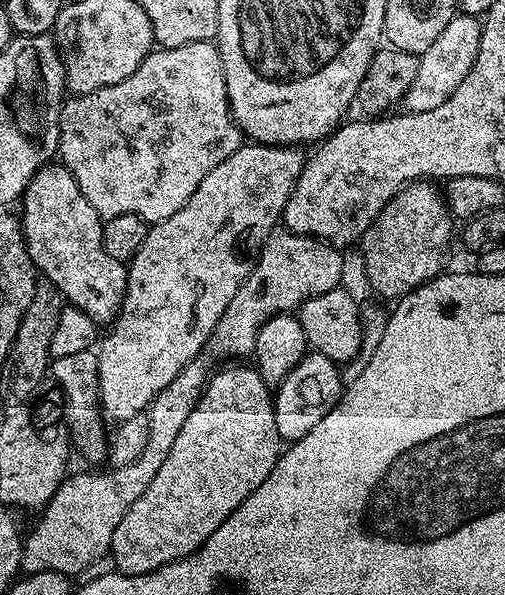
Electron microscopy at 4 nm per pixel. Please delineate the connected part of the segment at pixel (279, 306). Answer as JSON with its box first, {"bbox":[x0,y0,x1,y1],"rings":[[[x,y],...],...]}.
{"bbox":[20,231,344,575],"rings":[[[273,231],[269,233],[264,244],[260,246],[254,257],[254,264],[250,275],[245,281],[241,281],[238,291],[234,295],[234,299],[230,299],[230,303],[226,307],[226,311],[222,311],[222,319],[218,319],[218,323],[214,327],[214,331],[208,337],[206,351],[201,353],[199,357],[195,357],[190,363],[186,363],[186,367],[182,367],[182,371],[178,371],[178,375],[174,375],[174,379],[170,379],[170,383],[166,387],[162,387],[162,391],[158,391],[158,395],[152,400],[146,412],[148,422],[150,423],[150,436],[146,438],[146,451],[142,451],[142,455],[138,455],[138,459],[134,459],[134,463],[126,463],[126,467],[118,467],[117,469],[109,468],[108,473],[76,473],[65,476],[64,482],[58,487],[58,491],[54,491],[54,495],[44,506],[39,514],[40,522],[32,529],[32,534],[23,538],[24,550],[20,556],[20,567],[25,574],[41,573],[42,571],[56,571],[57,573],[66,573],[69,575],[79,575],[86,567],[90,567],[90,563],[94,563],[99,557],[105,556],[112,548],[112,540],[114,539],[114,531],[118,527],[118,523],[122,519],[122,515],[126,515],[126,511],[130,507],[130,503],[134,503],[134,499],[138,499],[138,495],[142,495],[142,491],[146,491],[146,486],[150,483],[150,479],[154,479],[154,475],[158,475],[158,467],[162,467],[166,455],[170,455],[170,447],[174,447],[174,443],[178,440],[178,435],[182,431],[182,423],[186,423],[186,418],[190,416],[190,411],[194,411],[194,407],[199,403],[200,396],[204,393],[204,387],[208,384],[210,376],[210,368],[208,364],[211,361],[220,361],[216,363],[224,363],[229,359],[248,359],[256,352],[256,340],[258,339],[258,331],[264,326],[271,317],[277,317],[279,313],[292,313],[299,310],[305,301],[314,299],[314,295],[326,295],[326,291],[337,288],[341,284],[340,281],[344,277],[344,257],[339,248],[329,245],[326,241],[320,241],[317,237],[307,237],[306,235],[298,235],[297,233],[289,233],[287,231]]]}

